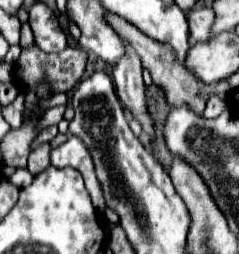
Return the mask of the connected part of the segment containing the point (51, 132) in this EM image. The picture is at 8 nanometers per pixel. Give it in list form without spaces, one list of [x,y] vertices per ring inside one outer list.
[[[53,125],[52,127],[47,127],[33,141],[31,145],[31,150],[34,150],[44,142],[50,142],[58,133],[59,131],[57,125]]]

